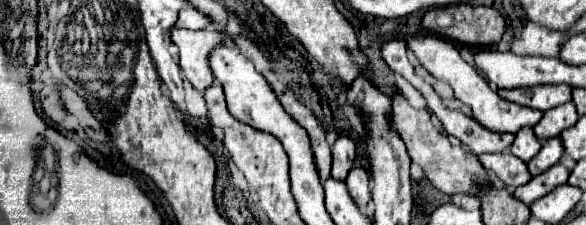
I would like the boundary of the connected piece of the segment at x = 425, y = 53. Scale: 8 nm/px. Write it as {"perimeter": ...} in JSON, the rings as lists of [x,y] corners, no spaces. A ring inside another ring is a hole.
{"perimeter":[[[409,37],[407,39],[409,49],[417,55],[417,59],[421,61],[421,65],[431,71],[433,77],[437,77],[439,81],[445,81],[453,87],[455,97],[469,105],[473,109],[473,117],[485,125],[491,131],[499,131],[499,133],[517,133],[523,127],[535,127],[539,123],[539,119],[543,117],[543,113],[539,113],[537,109],[523,109],[519,105],[513,105],[511,101],[503,99],[497,95],[497,91],[491,89],[491,85],[461,57],[461,53],[457,51],[457,47],[451,41],[439,39],[439,37]]]}

